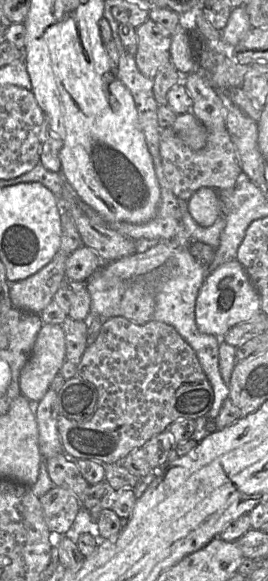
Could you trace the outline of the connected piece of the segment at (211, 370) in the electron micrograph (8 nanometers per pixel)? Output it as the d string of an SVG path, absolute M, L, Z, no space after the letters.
M185 230L179 232L175 238L167 241L174 241L177 243L177 252L165 264L146 273L152 274L151 278L155 278L155 281L157 281L153 320L173 326L194 349L201 367L213 388L213 406L207 417L215 420L219 415L224 401L229 397L230 392L229 386L224 382L219 369L219 347L223 340L221 337L200 332L195 320L196 300L205 279L210 273L208 272L208 268L199 265L190 254L190 242L198 241L190 240Z

